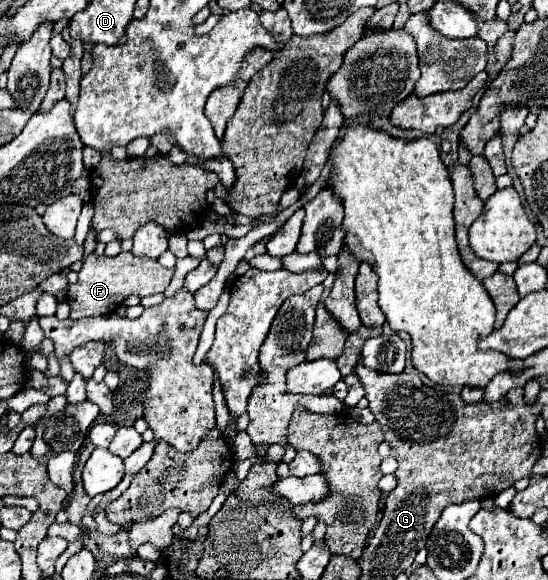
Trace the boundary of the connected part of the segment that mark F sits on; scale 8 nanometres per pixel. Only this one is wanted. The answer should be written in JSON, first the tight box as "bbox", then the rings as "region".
{"bbox":[66,251,172,319],"region":[[[130,251],[120,253],[118,257],[100,257],[90,253],[84,257],[82,269],[78,273],[78,281],[68,287],[66,303],[70,305],[70,319],[90,317],[90,315],[110,315],[116,307],[130,295],[148,297],[154,293],[164,293],[172,279],[172,269],[164,269],[156,259],[140,259]]]}

